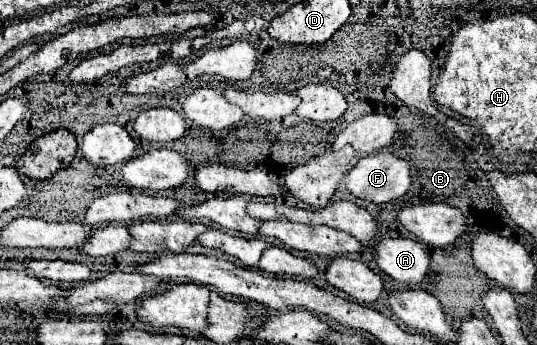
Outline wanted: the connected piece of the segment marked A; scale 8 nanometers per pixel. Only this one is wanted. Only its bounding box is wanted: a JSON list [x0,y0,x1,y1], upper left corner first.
[373,238,429,286]

